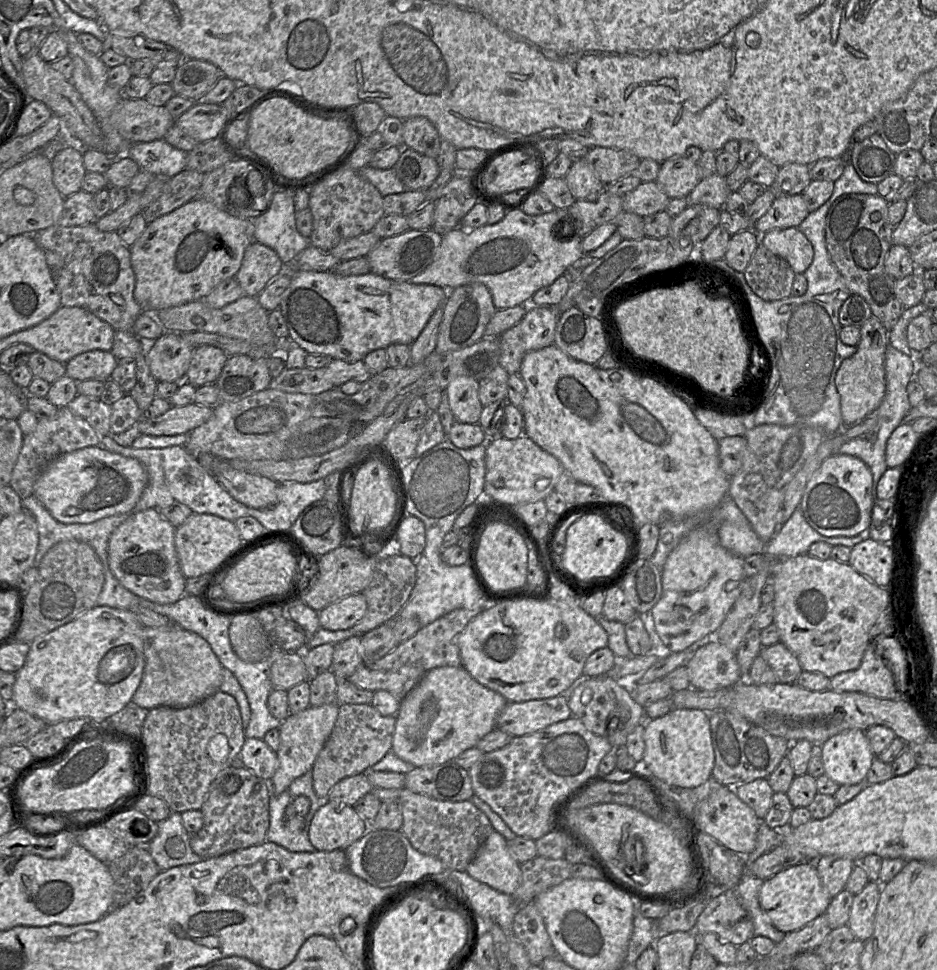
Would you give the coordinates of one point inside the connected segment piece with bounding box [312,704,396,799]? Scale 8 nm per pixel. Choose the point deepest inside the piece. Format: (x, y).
(361, 736)

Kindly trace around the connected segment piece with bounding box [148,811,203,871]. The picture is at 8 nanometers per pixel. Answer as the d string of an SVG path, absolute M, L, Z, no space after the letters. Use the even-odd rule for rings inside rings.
M172 811L168 818L157 823L158 832L149 842L148 850L160 871L203 860L191 848L191 835L183 826L181 813Z

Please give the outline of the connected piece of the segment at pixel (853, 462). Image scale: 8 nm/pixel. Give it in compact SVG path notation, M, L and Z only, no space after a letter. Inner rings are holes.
M834 454L826 458L819 469L807 482L799 509L807 523L819 534L826 537L866 535L870 529L871 512L876 500L872 492L872 473L859 458Z

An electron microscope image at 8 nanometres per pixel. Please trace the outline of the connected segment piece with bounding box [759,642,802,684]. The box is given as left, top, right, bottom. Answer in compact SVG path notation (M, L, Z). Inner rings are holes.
M782 642L762 647L759 655L771 667L779 683L794 683L802 672L798 659Z

